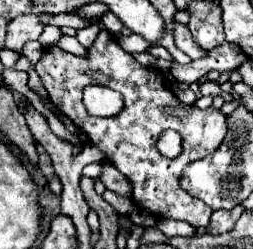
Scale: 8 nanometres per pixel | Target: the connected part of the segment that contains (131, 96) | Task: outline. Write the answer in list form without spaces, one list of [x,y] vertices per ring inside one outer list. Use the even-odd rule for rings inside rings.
[[[100,31],[92,43],[88,55],[78,57],[62,49],[44,49],[42,59],[34,67],[40,75],[50,101],[64,111],[66,117],[82,129],[90,141],[106,155],[106,159],[130,181],[134,203],[158,219],[178,219],[188,221],[194,227],[206,227],[212,215],[212,207],[204,201],[192,197],[180,187],[180,175],[192,161],[212,155],[222,139],[226,137],[226,117],[208,107],[198,109],[196,105],[184,105],[166,85],[166,75],[156,67],[140,65],[132,55],[128,55],[116,41],[112,41],[108,31]],[[86,85],[106,85],[116,89],[124,97],[124,109],[116,117],[100,119],[86,113],[82,105],[82,89]],[[174,129],[182,137],[182,153],[174,159],[160,155],[156,143],[158,137]]]

